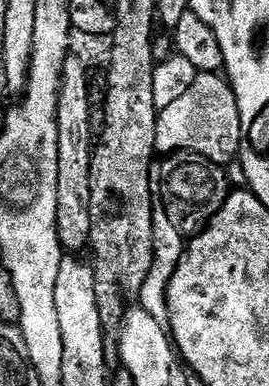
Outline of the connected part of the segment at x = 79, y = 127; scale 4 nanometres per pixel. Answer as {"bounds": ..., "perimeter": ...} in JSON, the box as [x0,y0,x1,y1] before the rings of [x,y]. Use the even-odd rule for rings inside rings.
{"bounds":[56,56,94,250],"perimeter":[[[69,56],[62,66],[56,122],[58,123],[58,207],[57,230],[65,250],[87,250],[90,239],[90,167],[94,134],[90,131],[88,73],[78,58]]]}

